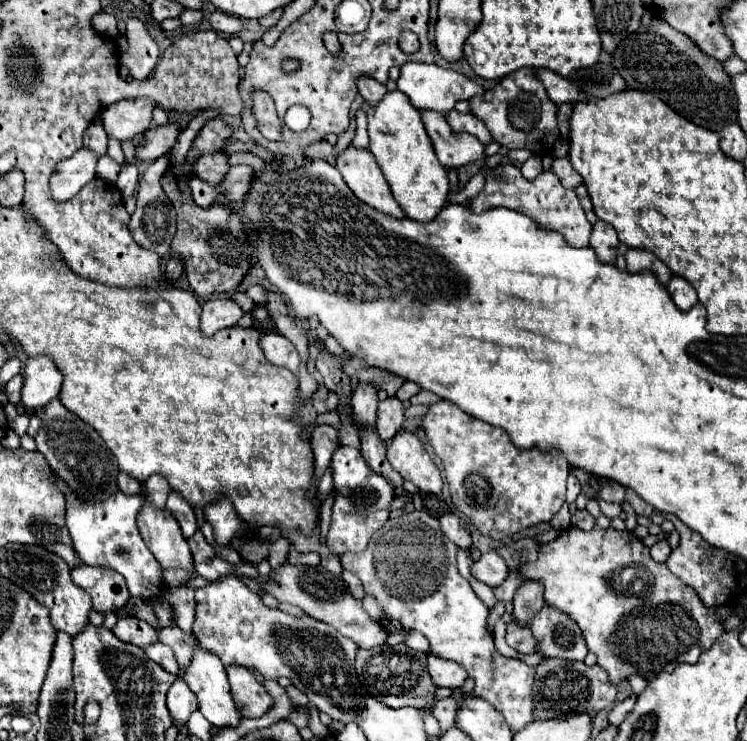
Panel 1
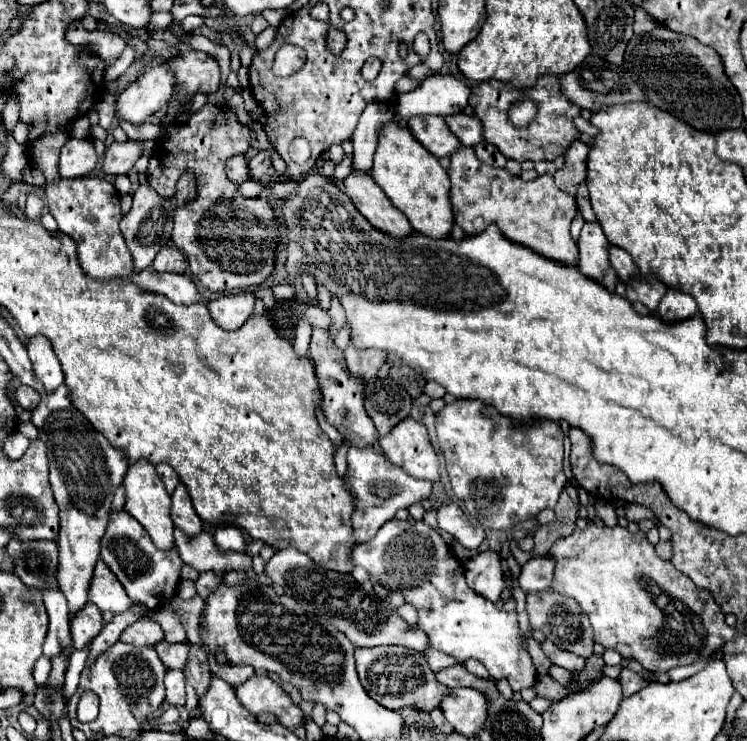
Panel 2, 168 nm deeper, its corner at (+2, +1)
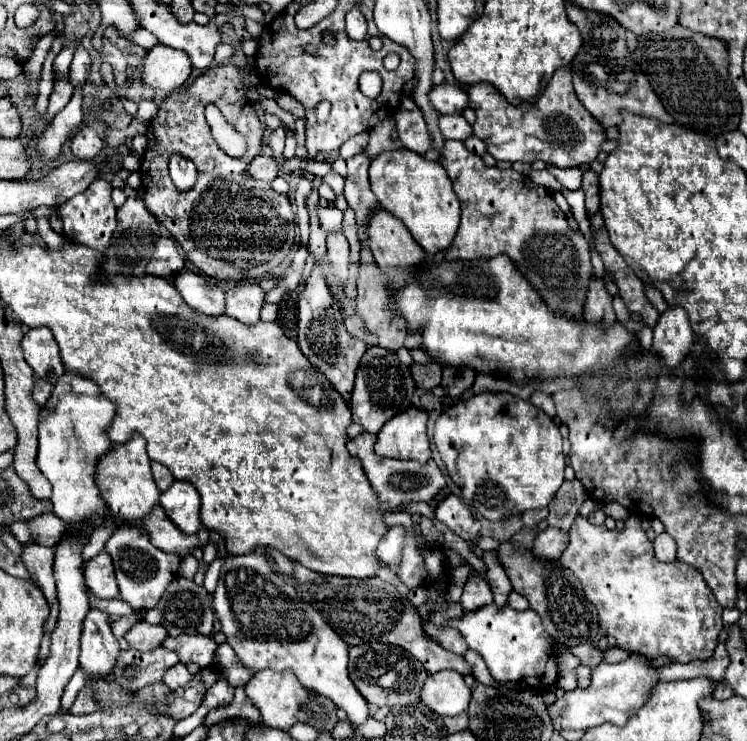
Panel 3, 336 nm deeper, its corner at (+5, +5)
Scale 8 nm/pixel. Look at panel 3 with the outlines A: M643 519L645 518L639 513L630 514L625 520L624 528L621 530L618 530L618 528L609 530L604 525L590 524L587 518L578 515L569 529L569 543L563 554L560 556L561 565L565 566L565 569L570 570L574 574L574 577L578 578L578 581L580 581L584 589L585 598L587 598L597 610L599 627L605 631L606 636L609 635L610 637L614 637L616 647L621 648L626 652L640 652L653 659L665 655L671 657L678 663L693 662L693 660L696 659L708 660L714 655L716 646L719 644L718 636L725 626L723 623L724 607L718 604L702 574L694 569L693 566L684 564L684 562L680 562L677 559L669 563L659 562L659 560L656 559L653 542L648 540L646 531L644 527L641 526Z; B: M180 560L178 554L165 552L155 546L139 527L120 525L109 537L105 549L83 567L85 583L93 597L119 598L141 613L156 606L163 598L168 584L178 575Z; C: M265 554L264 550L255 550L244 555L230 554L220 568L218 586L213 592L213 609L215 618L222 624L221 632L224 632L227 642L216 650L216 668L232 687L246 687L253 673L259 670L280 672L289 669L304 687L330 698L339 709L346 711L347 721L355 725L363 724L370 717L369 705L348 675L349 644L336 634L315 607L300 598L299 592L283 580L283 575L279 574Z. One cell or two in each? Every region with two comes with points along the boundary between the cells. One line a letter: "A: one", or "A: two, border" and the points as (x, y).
A: one
B: two, border (105, 548), (112, 560), (119, 597)
C: two, border (227, 642), (235, 655), (252, 673)

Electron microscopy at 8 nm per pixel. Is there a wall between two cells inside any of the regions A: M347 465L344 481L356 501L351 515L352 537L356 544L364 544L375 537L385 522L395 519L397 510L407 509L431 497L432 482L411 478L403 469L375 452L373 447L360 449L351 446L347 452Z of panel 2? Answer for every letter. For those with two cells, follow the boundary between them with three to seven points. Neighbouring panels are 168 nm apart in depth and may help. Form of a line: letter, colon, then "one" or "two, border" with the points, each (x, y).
A: one

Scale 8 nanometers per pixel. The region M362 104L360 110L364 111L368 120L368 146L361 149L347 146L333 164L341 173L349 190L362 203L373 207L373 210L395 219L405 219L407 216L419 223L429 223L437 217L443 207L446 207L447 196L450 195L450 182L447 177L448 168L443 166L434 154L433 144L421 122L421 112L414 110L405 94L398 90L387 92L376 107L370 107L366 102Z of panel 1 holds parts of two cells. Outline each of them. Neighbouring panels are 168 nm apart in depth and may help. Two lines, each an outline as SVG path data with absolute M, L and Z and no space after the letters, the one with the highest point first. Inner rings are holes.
M389 91L376 107L362 103L368 120L368 151L372 154L391 194L405 215L419 223L429 223L438 212L446 207L450 195L448 168L443 166L436 154L425 126L421 122L421 112L410 106L408 98L401 91Z
M347 146L333 164L341 173L349 190L362 203L395 219L405 219L405 212L393 198L377 161L367 147L359 149Z

